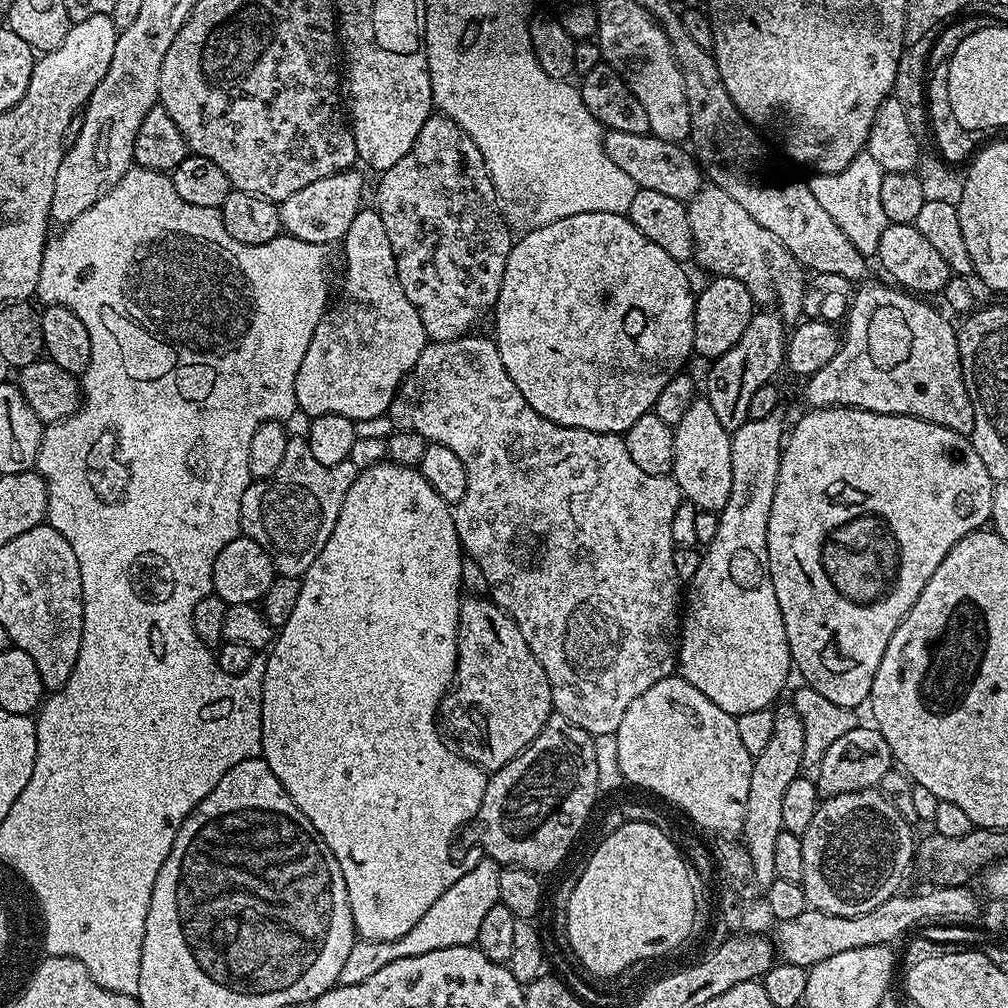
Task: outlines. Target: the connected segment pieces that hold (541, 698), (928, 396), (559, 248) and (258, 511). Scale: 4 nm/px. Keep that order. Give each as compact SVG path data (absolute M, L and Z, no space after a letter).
M461 599L456 678L439 710L443 727L452 731L459 751L489 773L497 772L528 747L553 714L546 670L526 646L522 630L491 599Z
M867 284L857 287L851 297L852 309L848 325L842 328L838 354L822 370L807 377L804 396L809 405L913 416L971 437L974 406L962 374L954 324L952 328L939 307L931 308L922 301L925 299L907 290Z
M570 214L570 218L558 218L558 222L550 222L546 226L525 232L513 243L508 261L506 274L502 278L502 290L496 299L494 315L496 315L496 333L494 339L498 346L498 354L502 354L502 366L506 366L506 374L518 390L522 390L522 398L530 402L542 418L550 418L558 426L570 426L578 430L591 432L614 432L623 434L638 422L638 418L649 415L656 407L658 394L662 394L662 386L670 382L672 376L681 375L688 355L693 355L694 349L694 310L696 297L694 287L684 273L685 265L679 260L670 258L666 250L650 242L638 226L634 226L627 215L618 214Z
M289 439L286 455L278 465L278 470L264 480L253 479L246 494L242 494L242 510L240 511L240 531L248 536L266 554L270 554L272 567L281 576L303 577L306 570L310 570L310 562L322 554L322 546L330 542L330 534L334 534L334 522L338 522L338 514L342 510L342 502L346 502L346 490L354 486L354 478L358 471L355 459L349 458L338 462L334 466L322 466L318 458L310 450L307 439Z

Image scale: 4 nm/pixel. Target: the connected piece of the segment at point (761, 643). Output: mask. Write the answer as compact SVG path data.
M779 411L770 414L766 418L758 418L757 420L747 420L742 426L738 426L738 430L731 433L732 441L730 442L730 502L726 502L726 506L718 513L720 521L718 522L718 534L714 534L714 538L703 549L700 565L698 566L698 574L694 574L694 578L686 588L686 603L682 608L682 627L678 637L678 674L686 682L690 682L690 686L694 686L694 690L702 690L702 694L706 694L706 698L710 698L710 702L714 702L714 706L722 706L722 710L726 710L726 714L731 716L741 716L742 714L750 714L750 710L762 710L763 708L772 708L773 705L781 699L780 691L784 688L784 683L788 680L788 671L793 671L794 665L792 655L788 649L788 639L786 638L786 626L782 622L782 610L778 610L778 594L774 594L774 582L770 578L770 562L768 561L768 523L770 522L770 506L774 506L774 486L778 486L778 470L780 469L779 461L782 451L782 441L786 436L786 427L784 428L783 415Z

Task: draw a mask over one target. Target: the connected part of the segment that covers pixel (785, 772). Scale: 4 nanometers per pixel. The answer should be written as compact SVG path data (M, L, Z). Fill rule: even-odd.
M777 703L774 708L774 731L770 734L770 743L752 762L750 794L746 794L746 818L742 833L742 843L750 854L750 862L754 862L754 874L761 886L767 886L776 879L774 845L778 834L784 831L782 802L786 798L786 786L790 786L790 782L794 782L794 778L801 775L805 744L802 718L798 718L791 703Z

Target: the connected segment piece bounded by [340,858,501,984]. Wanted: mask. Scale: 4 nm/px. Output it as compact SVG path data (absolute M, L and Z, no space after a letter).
M480 858L473 868L464 868L461 871L458 882L418 918L418 923L410 929L402 938L390 942L378 942L377 940L357 939L353 944L350 954L346 954L346 963L342 966L340 975L341 984L357 984L366 982L373 974L378 974L382 966L390 966L390 962L398 962L398 958L414 958L422 954L430 954L430 950L446 950L446 946L475 945L478 938L478 929L486 918L490 906L500 903L498 894L498 878L501 865L495 860Z

